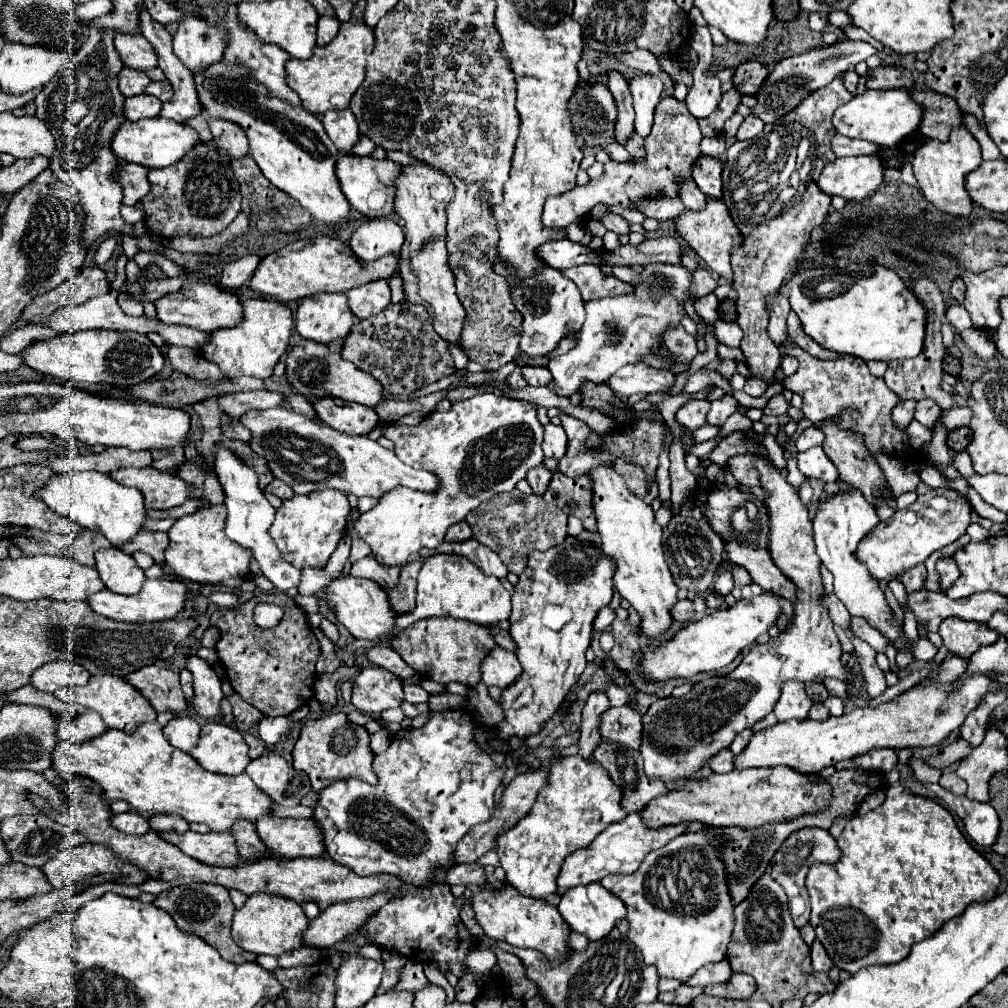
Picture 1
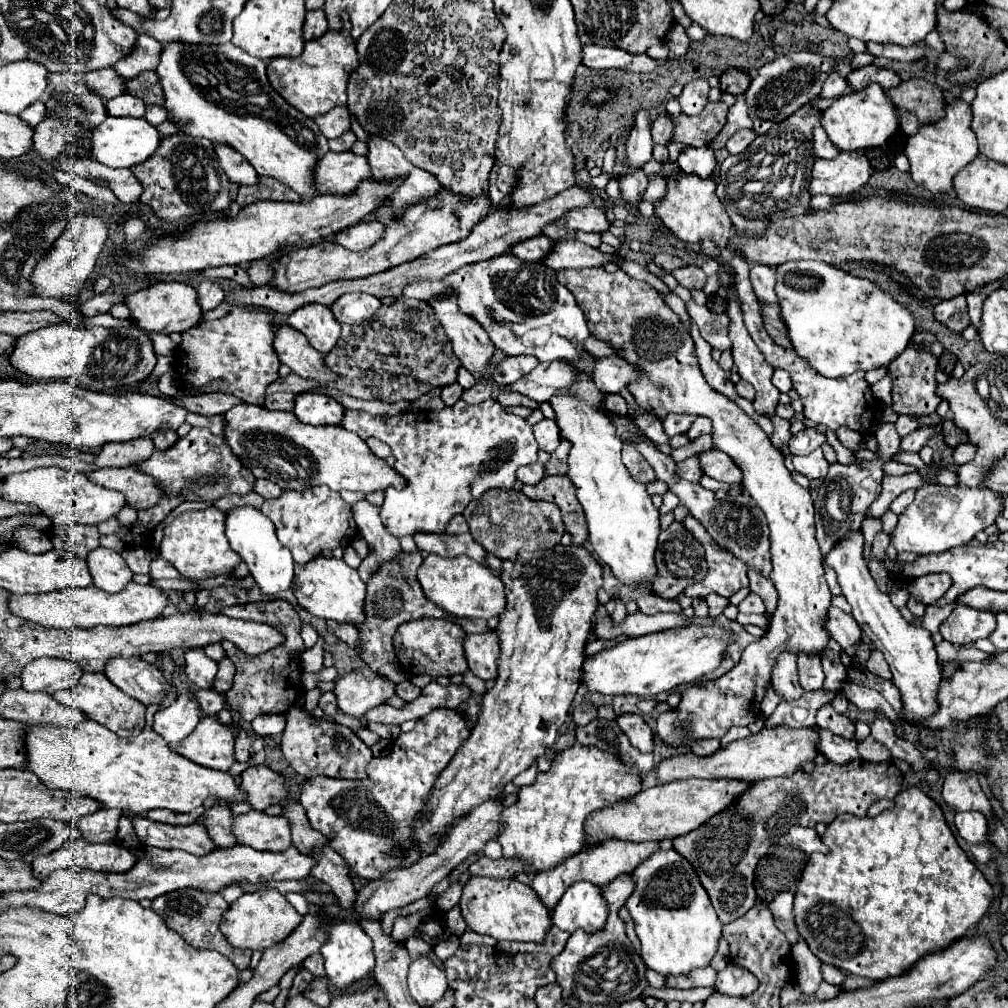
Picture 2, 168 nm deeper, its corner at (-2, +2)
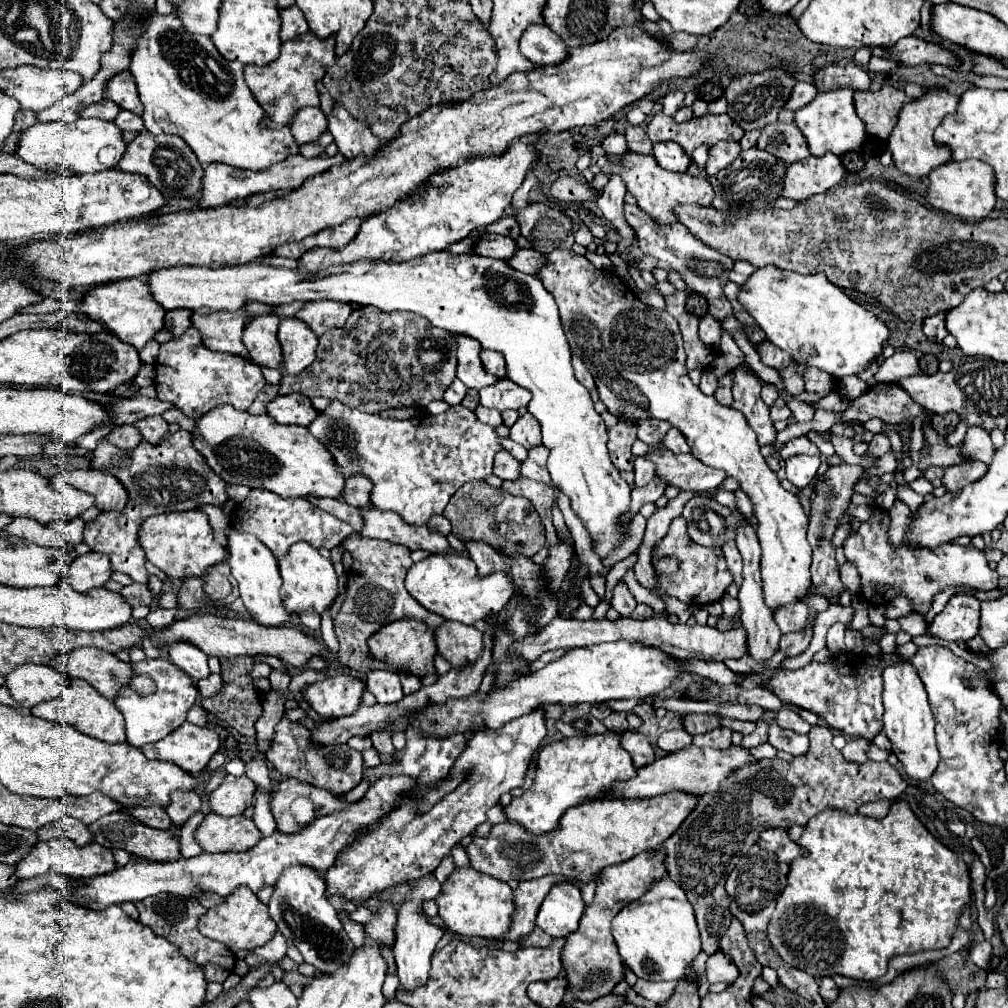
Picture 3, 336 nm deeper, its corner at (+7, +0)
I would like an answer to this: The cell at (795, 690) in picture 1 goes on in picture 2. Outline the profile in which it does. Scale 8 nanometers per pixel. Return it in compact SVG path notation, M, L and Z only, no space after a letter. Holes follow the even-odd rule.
M791 652L779 654L773 664L771 682L783 700L795 700L803 694L803 688L797 682L797 656Z

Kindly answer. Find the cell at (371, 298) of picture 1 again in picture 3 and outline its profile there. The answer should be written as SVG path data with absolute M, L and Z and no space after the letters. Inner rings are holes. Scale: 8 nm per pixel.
M322 300L314 304L306 304L296 316L302 318L316 336L322 336L322 332L332 330L332 328L342 328L346 324L348 316L352 314L350 304L338 304L336 300Z

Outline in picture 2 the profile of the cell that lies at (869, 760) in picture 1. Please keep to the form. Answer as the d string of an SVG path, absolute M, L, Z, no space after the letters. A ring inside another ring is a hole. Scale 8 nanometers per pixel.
M817 726L815 730L819 734L819 742L815 746L815 750L819 754L823 754L829 762L835 762L835 764L843 764L843 762L849 762L851 758L857 758L859 752L857 752L857 742L855 740L843 740L843 738L837 738L835 734L831 734L829 730L823 730Z

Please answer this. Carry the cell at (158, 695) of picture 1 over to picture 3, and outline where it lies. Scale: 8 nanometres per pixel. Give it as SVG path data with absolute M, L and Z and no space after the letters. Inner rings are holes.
M78 648L74 652L62 654L50 666L66 672L72 678L82 678L90 682L102 696L110 700L118 696L118 692L126 688L126 684L130 684L134 676L130 664L98 648Z

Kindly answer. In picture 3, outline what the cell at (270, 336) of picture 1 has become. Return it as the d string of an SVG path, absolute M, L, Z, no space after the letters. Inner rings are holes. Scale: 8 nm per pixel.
M192 326L182 336L160 346L156 360L156 390L160 400L172 402L186 416L198 420L202 414L220 404L232 404L236 410L246 410L258 392L268 382L262 376L262 368L242 356L230 356L230 352L210 352L202 344L202 336Z

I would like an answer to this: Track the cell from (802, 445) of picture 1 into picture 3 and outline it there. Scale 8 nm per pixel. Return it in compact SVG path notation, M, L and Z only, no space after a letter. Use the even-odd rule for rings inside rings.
M800 436L800 438L794 438L790 442L784 444L784 448L780 450L782 458L790 458L790 456L796 456L796 454L810 454L810 456L820 456L820 450L818 446L808 438L808 436Z

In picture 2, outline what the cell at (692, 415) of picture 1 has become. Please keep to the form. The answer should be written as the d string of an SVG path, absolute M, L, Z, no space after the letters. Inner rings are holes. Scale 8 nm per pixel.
M667 414L661 422L663 422L663 430L665 434L671 438L675 434L683 434L687 432L687 426L691 426L695 418L687 418L685 414Z

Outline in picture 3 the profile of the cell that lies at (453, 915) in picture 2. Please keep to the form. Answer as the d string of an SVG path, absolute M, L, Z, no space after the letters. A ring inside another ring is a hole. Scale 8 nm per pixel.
M418 880L416 888L408 892L408 896L398 912L398 936L396 936L396 944L394 944L394 958L396 958L396 966L398 966L400 988L406 992L426 984L428 972L430 972L430 956L432 956L438 940L446 932L446 928L426 922L424 910L422 910L422 902L428 898L436 898L440 894L440 890L442 890L442 886L438 884L438 880Z

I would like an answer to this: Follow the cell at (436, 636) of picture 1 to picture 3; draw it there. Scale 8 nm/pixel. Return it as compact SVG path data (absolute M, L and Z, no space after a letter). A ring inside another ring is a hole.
M396 620L382 626L376 634L368 638L368 646L378 660L386 660L386 664L390 664L396 672L408 672L414 676L436 674L436 668L434 668L434 658L438 654L436 636L432 628L428 628L418 620Z

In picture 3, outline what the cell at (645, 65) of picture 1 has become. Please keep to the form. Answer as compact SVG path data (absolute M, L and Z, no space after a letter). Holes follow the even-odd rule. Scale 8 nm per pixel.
M530 26L522 40L520 40L520 52L540 66L556 66L562 64L568 56L568 46L550 32L546 26Z

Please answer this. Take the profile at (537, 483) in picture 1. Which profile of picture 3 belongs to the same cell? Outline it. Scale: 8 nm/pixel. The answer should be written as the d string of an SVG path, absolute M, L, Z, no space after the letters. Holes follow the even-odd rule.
M498 452L494 460L494 474L502 480L516 480L520 476L520 462L510 452Z

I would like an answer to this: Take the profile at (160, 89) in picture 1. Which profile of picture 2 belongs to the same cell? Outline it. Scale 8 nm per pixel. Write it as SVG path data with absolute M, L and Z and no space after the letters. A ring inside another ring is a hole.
M143 72L137 78L129 80L127 82L127 94L141 96L145 104L155 104L155 106L163 104L163 92L159 90L159 82L157 82L153 72ZM131 84L135 84L135 86L131 86ZM159 98L161 98L161 104L159 104Z

